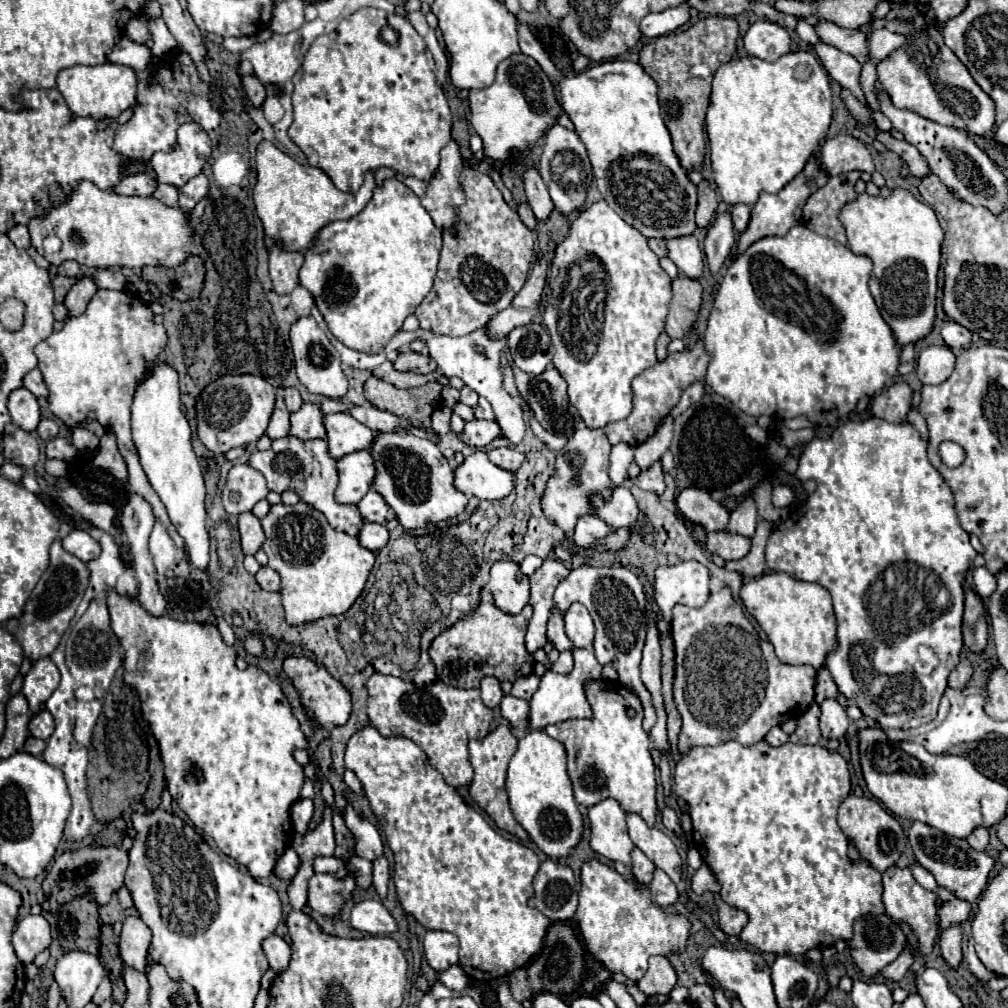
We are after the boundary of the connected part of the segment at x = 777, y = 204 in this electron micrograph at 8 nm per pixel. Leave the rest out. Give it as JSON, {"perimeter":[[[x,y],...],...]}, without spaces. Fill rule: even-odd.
{"perimeter":[[[812,156],[810,160],[808,160],[808,164],[804,166],[804,170],[792,180],[792,182],[788,182],[778,194],[768,194],[768,192],[764,192],[764,194],[760,194],[760,200],[754,204],[754,208],[752,208],[752,218],[750,218],[750,224],[748,224],[748,228],[740,234],[740,238],[738,238],[738,242],[736,242],[736,252],[734,252],[734,256],[740,256],[740,252],[744,252],[748,246],[752,246],[756,240],[760,240],[760,238],[766,238],[766,236],[784,236],[792,226],[796,226],[796,224],[800,224],[800,216],[802,216],[802,206],[804,206],[804,202],[808,200],[808,196],[812,194],[812,192],[816,192],[818,188],[822,188],[824,184],[826,184],[826,174],[824,172],[820,172],[818,168],[818,162],[816,162],[816,156]]]}

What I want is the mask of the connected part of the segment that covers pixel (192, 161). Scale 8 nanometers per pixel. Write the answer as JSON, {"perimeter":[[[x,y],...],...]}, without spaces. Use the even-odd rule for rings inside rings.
{"perimeter":[[[182,124],[178,130],[178,146],[172,152],[156,152],[150,160],[154,172],[156,172],[156,180],[160,184],[172,184],[176,188],[184,186],[190,178],[198,176],[202,166],[206,164],[206,160],[210,158],[210,138],[204,130],[200,130],[196,124]]]}

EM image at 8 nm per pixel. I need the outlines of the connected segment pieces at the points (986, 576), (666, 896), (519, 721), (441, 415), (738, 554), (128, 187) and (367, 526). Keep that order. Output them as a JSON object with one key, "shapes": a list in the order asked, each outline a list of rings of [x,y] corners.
{"shapes":[[[[974,568],[972,574],[974,580],[974,588],[976,592],[986,600],[988,596],[992,596],[992,592],[996,590],[996,576],[992,572],[988,572],[988,568]]],[[[656,868],[654,878],[652,878],[652,882],[650,882],[648,888],[650,888],[652,898],[654,898],[660,906],[670,906],[670,904],[674,904],[674,902],[678,900],[678,892],[676,892],[674,882],[672,882],[660,868]]],[[[506,694],[500,702],[502,716],[518,730],[528,730],[528,700]]],[[[442,406],[432,414],[432,430],[434,430],[434,434],[438,434],[438,436],[454,434],[452,428],[450,428],[450,414],[452,414],[452,410],[448,406]]],[[[708,532],[706,548],[724,560],[740,560],[748,554],[752,538],[736,532]]],[[[132,174],[122,178],[112,190],[124,196],[150,196],[156,190],[158,182],[148,174]]],[[[364,522],[360,532],[358,532],[358,542],[362,548],[368,550],[380,550],[388,542],[388,530],[384,524],[372,524]]]]}

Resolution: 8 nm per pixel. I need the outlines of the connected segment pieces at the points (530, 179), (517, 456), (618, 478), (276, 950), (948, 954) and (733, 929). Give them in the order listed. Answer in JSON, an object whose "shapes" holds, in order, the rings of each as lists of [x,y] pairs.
{"shapes":[[[[528,164],[528,168],[522,174],[522,180],[524,180],[528,204],[530,204],[532,212],[534,212],[534,216],[536,216],[536,220],[546,220],[552,214],[554,204],[552,204],[552,200],[548,196],[548,188],[542,182],[538,170],[532,168],[532,164]]],[[[502,446],[502,448],[490,450],[490,452],[488,452],[488,458],[490,458],[496,466],[500,466],[500,468],[504,468],[504,470],[508,470],[508,472],[516,472],[516,470],[522,466],[522,462],[526,460],[526,454],[522,452],[522,448]]],[[[630,444],[612,446],[609,456],[609,478],[614,486],[621,486],[629,465],[634,461],[635,447]]],[[[272,934],[272,936],[264,938],[262,948],[264,948],[266,956],[268,956],[270,968],[272,968],[276,974],[282,972],[282,970],[288,966],[288,962],[290,962],[290,946],[288,946],[280,936]]],[[[950,926],[948,930],[940,932],[940,952],[942,952],[942,958],[944,962],[948,964],[948,968],[956,970],[960,964],[962,964],[962,930],[960,926]]],[[[714,893],[713,896],[718,916],[720,916],[720,922],[718,922],[720,930],[728,936],[738,936],[742,932],[742,928],[746,926],[748,916],[742,910],[736,910],[736,908],[730,908],[728,904],[724,904],[718,893]]]]}

